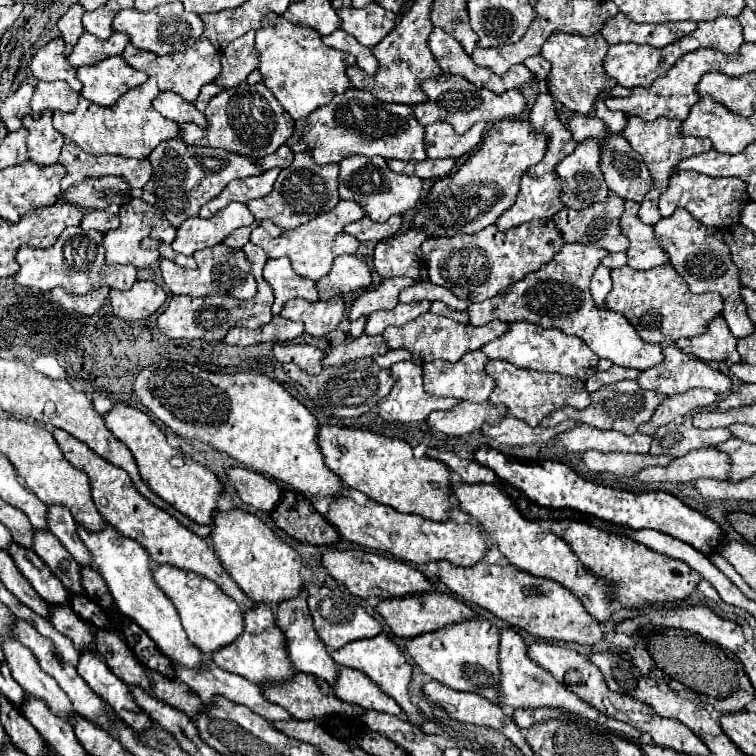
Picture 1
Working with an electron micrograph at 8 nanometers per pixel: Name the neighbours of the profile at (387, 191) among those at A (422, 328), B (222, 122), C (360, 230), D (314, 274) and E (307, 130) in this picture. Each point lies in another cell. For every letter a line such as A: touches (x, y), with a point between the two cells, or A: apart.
A: apart
B: apart
C: touches (384, 221)
D: touches (357, 203)
E: touches (363, 155)

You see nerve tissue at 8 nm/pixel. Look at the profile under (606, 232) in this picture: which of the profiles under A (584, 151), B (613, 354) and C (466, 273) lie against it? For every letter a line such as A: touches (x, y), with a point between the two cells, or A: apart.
A: touches (587, 206)
B: touches (588, 244)
C: touches (558, 230)

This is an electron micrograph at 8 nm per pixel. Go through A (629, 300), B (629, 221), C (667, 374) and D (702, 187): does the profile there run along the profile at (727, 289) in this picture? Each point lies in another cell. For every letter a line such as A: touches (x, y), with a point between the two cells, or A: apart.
A: touches (697, 293)
B: touches (660, 245)
C: apart
D: touches (693, 217)

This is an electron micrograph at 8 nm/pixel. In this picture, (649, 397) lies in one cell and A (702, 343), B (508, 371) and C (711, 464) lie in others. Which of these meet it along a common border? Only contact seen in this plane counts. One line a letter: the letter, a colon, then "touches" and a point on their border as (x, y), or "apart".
A: apart
B: touches (565, 406)
C: apart

